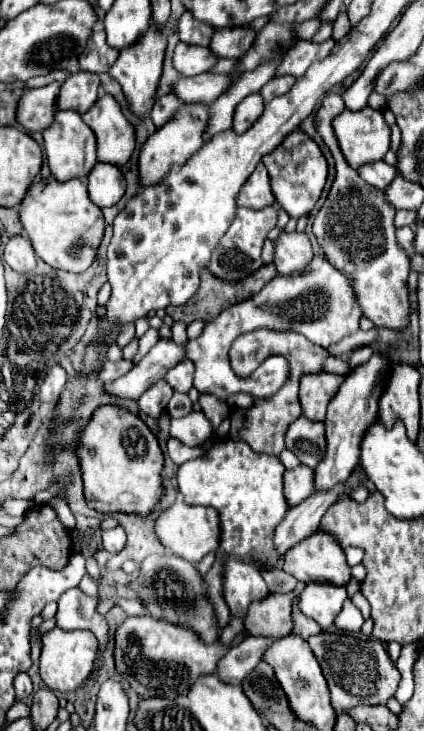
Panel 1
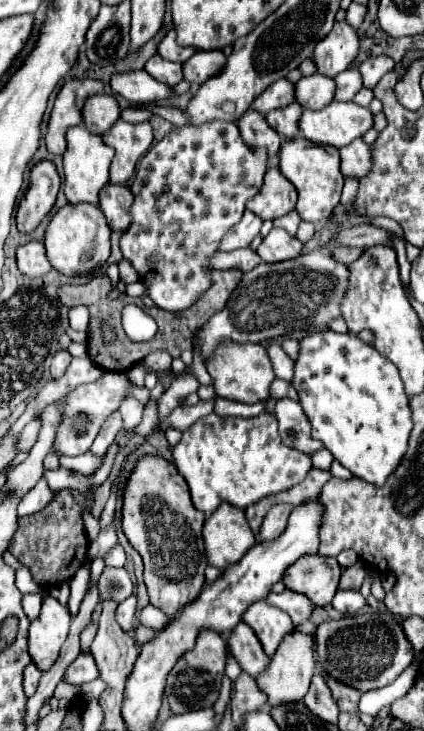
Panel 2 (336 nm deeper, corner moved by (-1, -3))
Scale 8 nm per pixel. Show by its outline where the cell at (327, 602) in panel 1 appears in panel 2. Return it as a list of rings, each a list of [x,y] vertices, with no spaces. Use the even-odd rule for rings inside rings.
[[[285,589],[283,593],[269,593],[265,601],[283,609],[293,619],[295,625],[301,625],[305,619],[309,619],[313,611],[313,605],[305,595],[289,591],[289,589]]]

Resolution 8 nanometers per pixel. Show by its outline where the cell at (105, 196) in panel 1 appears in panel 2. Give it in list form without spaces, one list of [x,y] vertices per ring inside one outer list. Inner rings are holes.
[[[105,185],[99,193],[99,207],[107,217],[107,223],[115,231],[125,231],[131,225],[131,209],[133,193],[127,185]]]

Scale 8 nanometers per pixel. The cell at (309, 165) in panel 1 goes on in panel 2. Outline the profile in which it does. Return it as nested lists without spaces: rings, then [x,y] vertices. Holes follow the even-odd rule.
[[[303,137],[285,141],[279,151],[279,169],[281,173],[295,185],[299,193],[297,213],[303,221],[323,223],[333,215],[333,209],[339,205],[341,189],[343,189],[343,175],[339,165],[339,149],[329,145],[315,145]]]

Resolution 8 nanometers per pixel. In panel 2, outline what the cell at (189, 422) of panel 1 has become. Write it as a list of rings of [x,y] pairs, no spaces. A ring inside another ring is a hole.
[[[223,397],[215,399],[215,413],[221,415],[221,417],[225,417],[225,415],[231,415],[231,417],[255,417],[255,415],[259,415],[263,411],[265,411],[265,401],[249,405],[249,403],[239,403],[239,401],[233,401],[233,399],[223,399]]]

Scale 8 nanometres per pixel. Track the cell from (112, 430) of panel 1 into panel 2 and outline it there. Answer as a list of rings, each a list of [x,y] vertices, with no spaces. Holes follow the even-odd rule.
[[[157,455],[141,457],[125,487],[123,531],[129,539],[129,543],[133,545],[133,549],[143,557],[145,585],[149,589],[151,605],[155,605],[169,617],[179,613],[185,603],[193,601],[205,585],[207,555],[205,555],[205,545],[203,545],[203,535],[201,535],[203,523],[205,523],[205,515],[193,507],[191,497],[189,497],[189,487],[185,483],[185,479],[179,475],[179,471],[175,469],[175,465]]]

